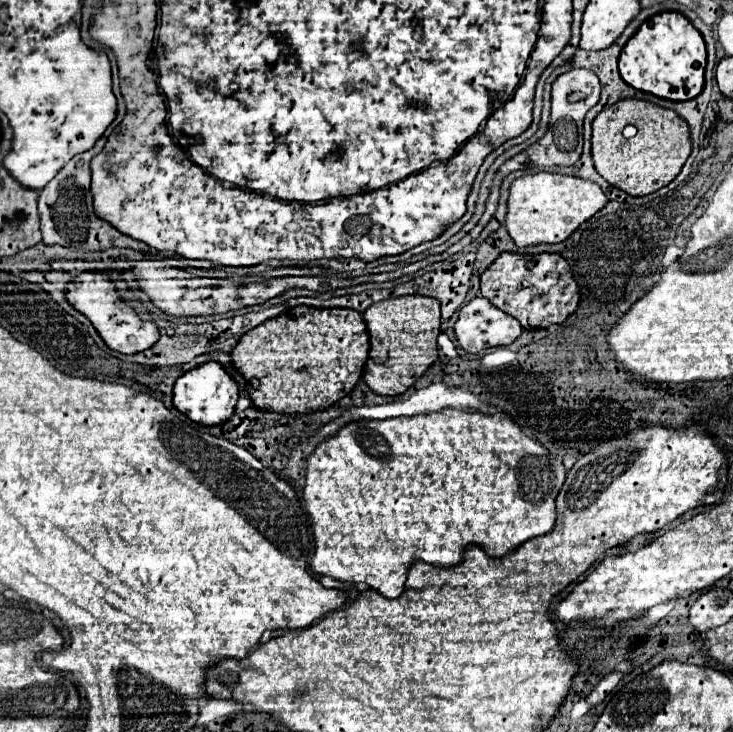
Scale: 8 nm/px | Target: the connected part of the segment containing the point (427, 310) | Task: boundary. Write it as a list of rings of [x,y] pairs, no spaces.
[[[427,296],[387,298],[369,306],[363,320],[371,336],[371,352],[365,362],[363,380],[375,394],[403,394],[437,360],[437,336],[441,332],[439,302]]]

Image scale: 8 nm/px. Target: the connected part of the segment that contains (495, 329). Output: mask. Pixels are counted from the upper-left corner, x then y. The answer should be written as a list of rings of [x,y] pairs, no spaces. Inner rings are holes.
[[[483,296],[467,302],[459,310],[459,318],[455,322],[457,344],[467,354],[483,354],[495,346],[509,346],[521,332],[523,328],[517,320],[493,308],[493,304],[489,304]]]

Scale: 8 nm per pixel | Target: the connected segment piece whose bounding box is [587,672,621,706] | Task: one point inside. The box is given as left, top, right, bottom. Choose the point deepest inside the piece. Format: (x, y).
(609, 682)

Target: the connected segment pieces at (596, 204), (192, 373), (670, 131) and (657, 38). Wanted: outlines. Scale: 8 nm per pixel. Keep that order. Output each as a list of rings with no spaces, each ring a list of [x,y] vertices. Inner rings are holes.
[[[549,172],[523,176],[511,184],[505,228],[519,248],[533,244],[557,244],[567,240],[585,220],[597,214],[607,202],[609,200],[603,190],[591,180]]]
[[[207,362],[199,368],[185,372],[175,382],[175,390],[173,390],[173,406],[179,412],[183,412],[191,422],[201,426],[217,426],[229,420],[235,412],[237,398],[239,398],[239,388],[235,380],[217,362]]]
[[[627,98],[605,108],[593,120],[593,160],[597,172],[615,188],[629,196],[645,196],[667,186],[683,168],[691,154],[687,122],[673,110],[655,106],[647,100]],[[633,124],[637,134],[623,138],[623,128]]]
[[[661,12],[645,20],[637,34],[625,44],[619,58],[619,72],[635,90],[683,102],[701,94],[705,64],[707,52],[701,32],[679,12]]]

